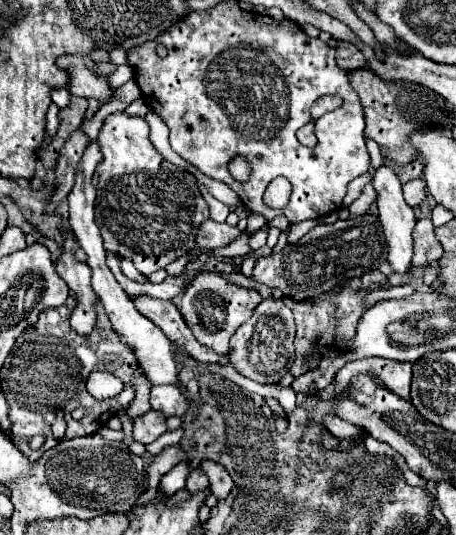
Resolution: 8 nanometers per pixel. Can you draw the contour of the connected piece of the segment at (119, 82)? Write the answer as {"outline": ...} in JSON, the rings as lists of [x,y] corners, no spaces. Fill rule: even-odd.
{"outline":[[[117,65],[114,72],[109,76],[108,82],[116,90],[132,79],[134,79],[134,72],[131,66]]]}

